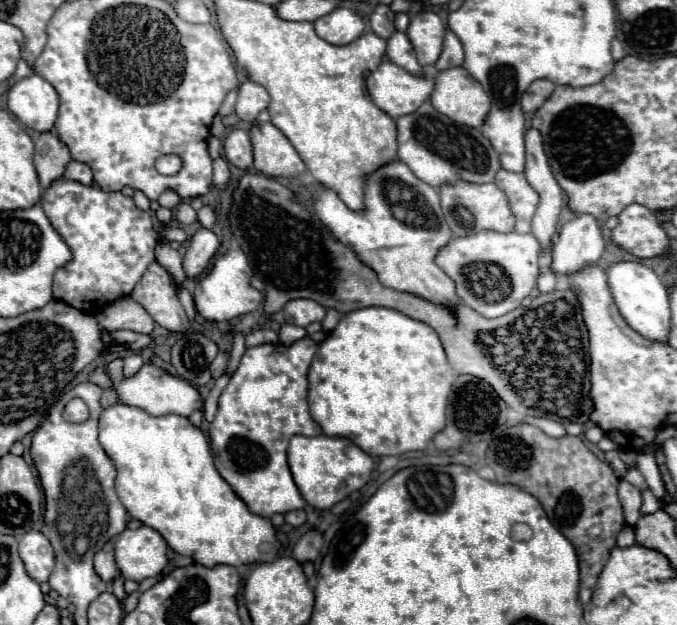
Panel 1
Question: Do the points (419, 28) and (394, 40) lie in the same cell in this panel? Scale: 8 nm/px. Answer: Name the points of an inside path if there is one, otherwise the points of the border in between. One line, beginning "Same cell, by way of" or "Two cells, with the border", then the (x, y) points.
Two cells, with the border (405, 32), (408, 35), (408, 38), (410, 39), (412, 46), (414, 47), (418, 62), (428, 69)

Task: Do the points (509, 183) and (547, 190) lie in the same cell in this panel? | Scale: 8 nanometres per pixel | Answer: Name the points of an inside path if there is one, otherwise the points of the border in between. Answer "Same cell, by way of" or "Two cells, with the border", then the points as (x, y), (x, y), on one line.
Two cells, with the border (524, 173), (530, 186), (536, 190), (539, 196), (536, 213), (532, 218), (531, 233)

